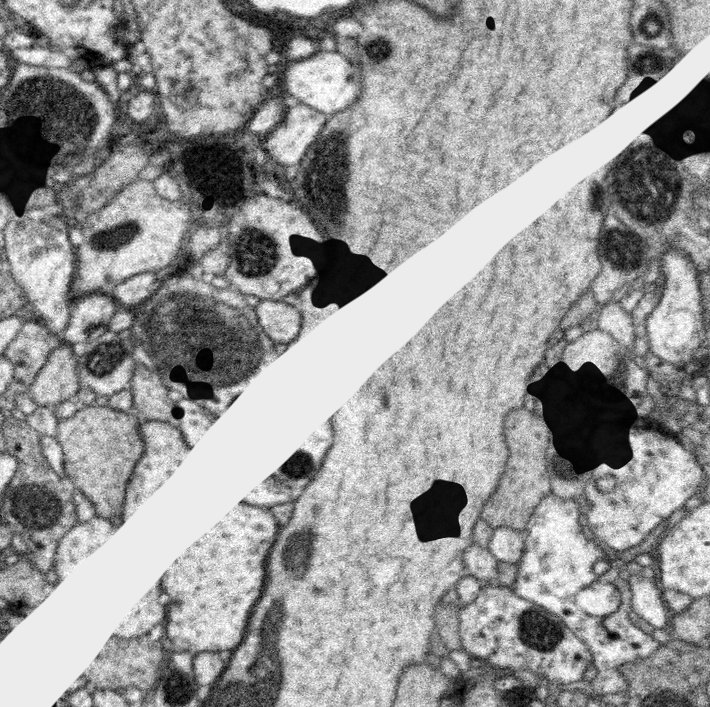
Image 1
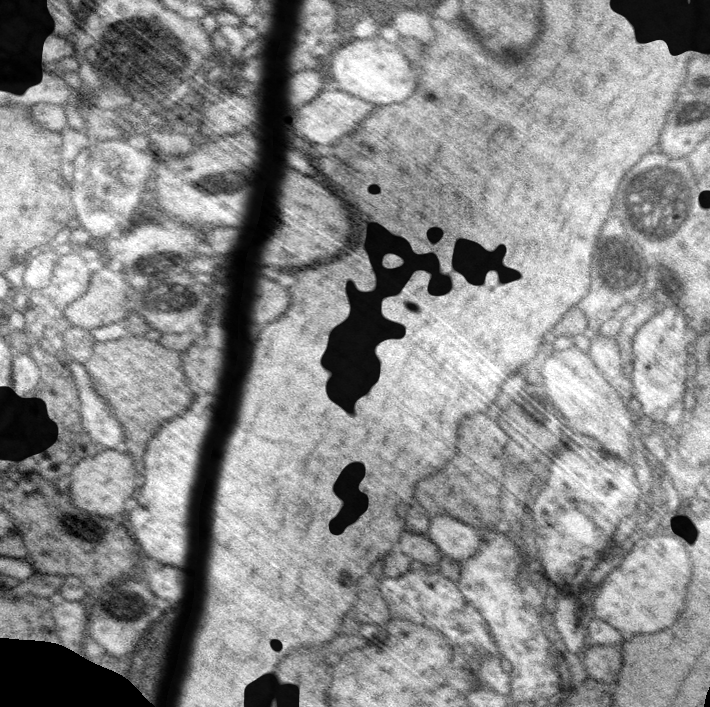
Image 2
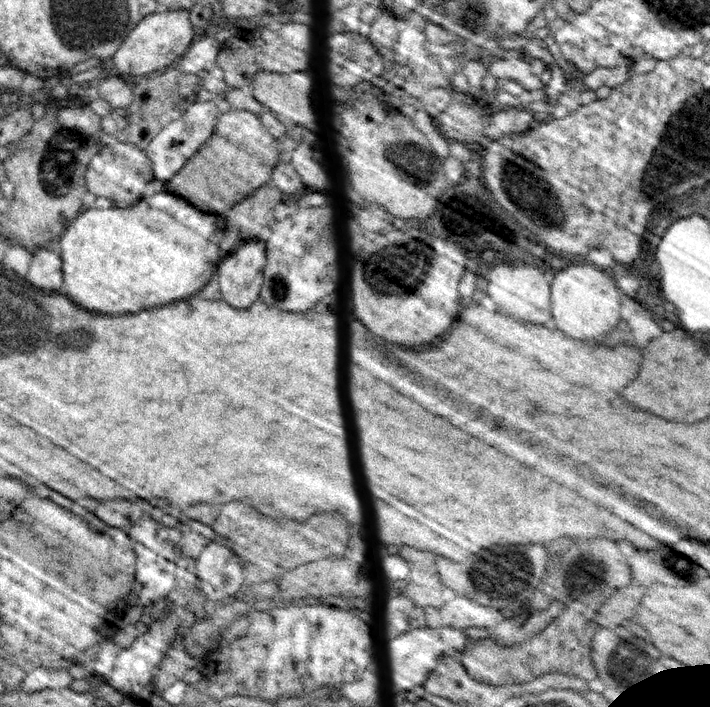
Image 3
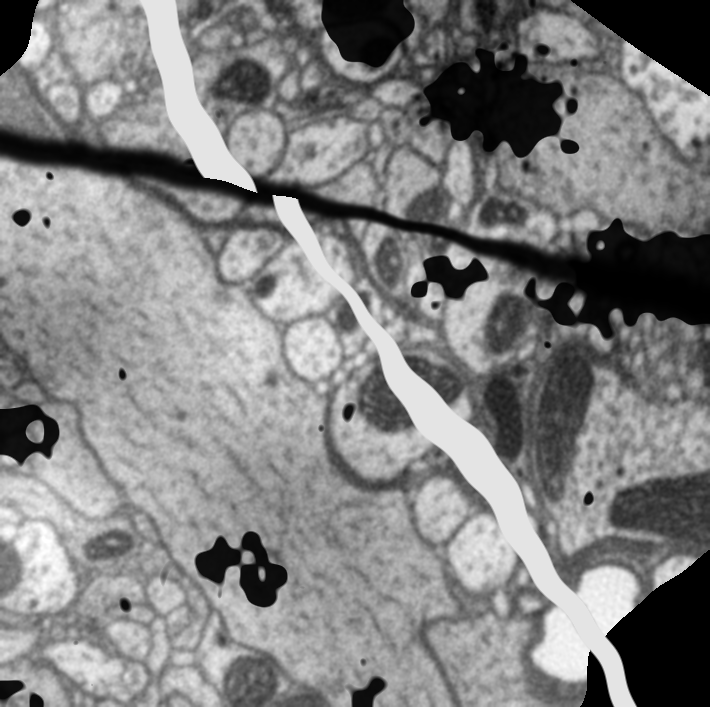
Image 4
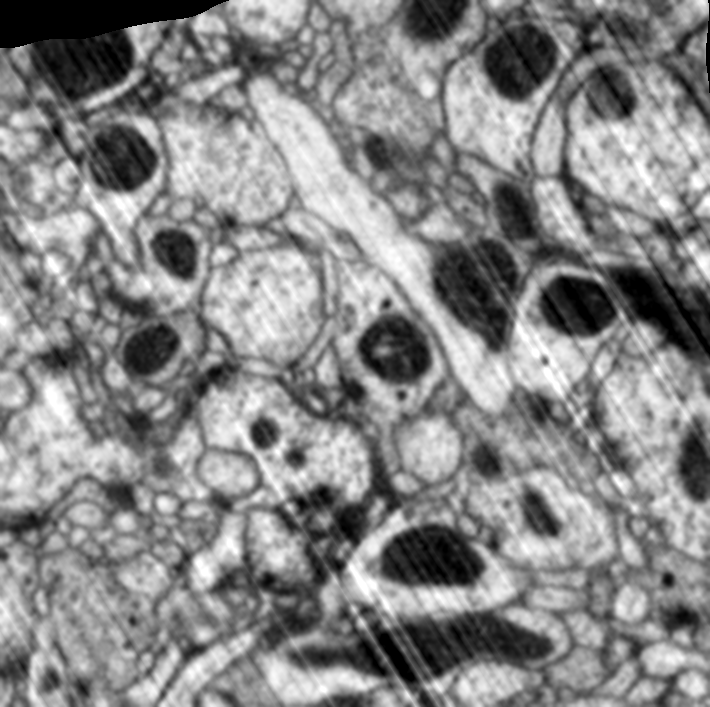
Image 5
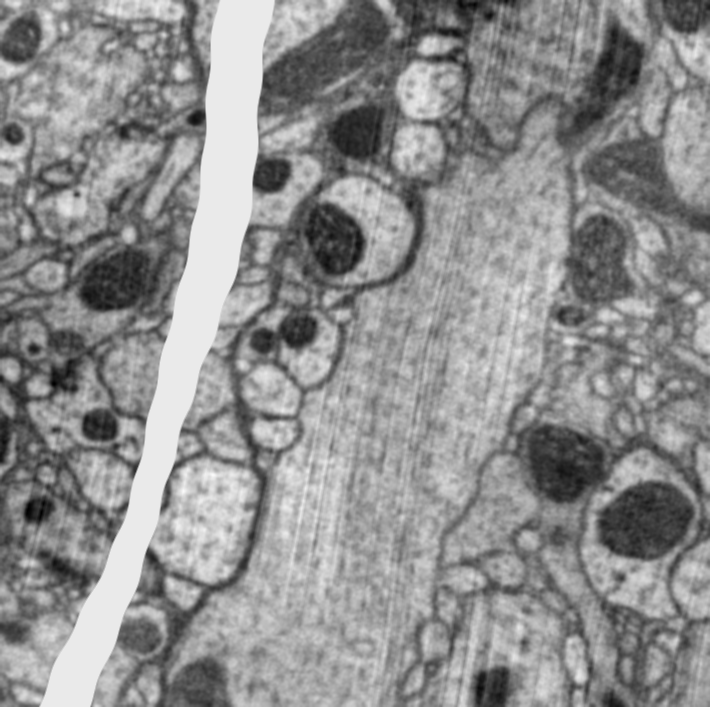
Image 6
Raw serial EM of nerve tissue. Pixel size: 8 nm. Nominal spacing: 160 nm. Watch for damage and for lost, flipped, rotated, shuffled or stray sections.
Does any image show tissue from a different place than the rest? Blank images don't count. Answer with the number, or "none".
5

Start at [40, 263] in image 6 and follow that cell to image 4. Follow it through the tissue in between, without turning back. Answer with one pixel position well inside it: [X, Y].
[459, 177]

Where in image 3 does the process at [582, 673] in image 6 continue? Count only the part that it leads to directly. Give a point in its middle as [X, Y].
[134, 677]

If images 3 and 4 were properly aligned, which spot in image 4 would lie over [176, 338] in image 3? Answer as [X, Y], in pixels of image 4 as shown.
[155, 249]

